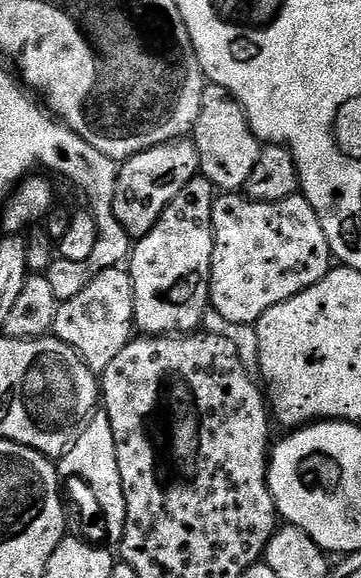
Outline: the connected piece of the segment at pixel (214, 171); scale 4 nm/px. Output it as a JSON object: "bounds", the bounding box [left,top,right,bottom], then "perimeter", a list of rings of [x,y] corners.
{"bounds":[193,84,261,191],"perimeter":[[[204,84],[201,115],[197,115],[193,140],[199,156],[199,172],[219,191],[242,190],[245,179],[259,158],[261,142],[249,127],[247,116],[229,90],[220,85]]]}

